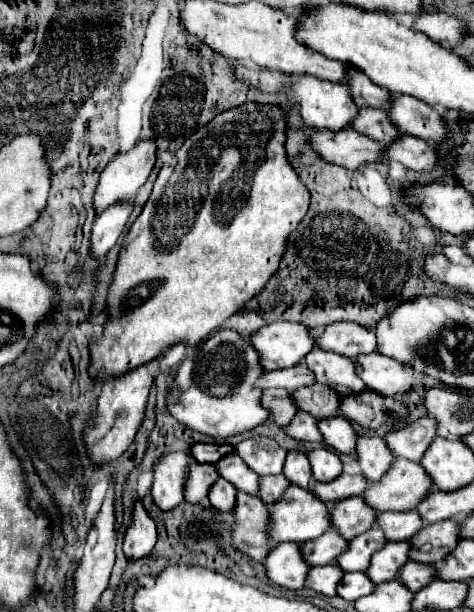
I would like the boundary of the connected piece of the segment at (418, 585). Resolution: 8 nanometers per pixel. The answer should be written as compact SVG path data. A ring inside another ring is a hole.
M409 561L401 571L399 571L401 583L409 587L411 591L417 593L417 589L423 589L429 585L431 579L437 579L437 567L433 565L421 565L419 561Z

